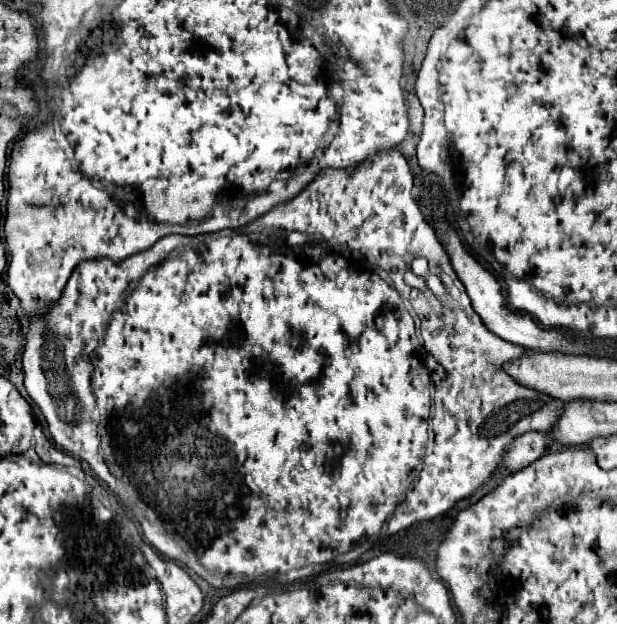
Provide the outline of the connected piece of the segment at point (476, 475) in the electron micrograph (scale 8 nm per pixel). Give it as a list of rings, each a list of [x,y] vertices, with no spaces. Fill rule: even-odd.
[[[392,149],[392,153],[376,153],[376,157],[368,157],[368,161],[364,161],[364,165],[356,165],[356,169],[352,169],[352,173],[348,173],[348,169],[342,169],[342,171],[338,171],[338,175],[336,175],[336,179],[326,179],[326,177],[330,177],[330,175],[332,175],[332,177],[334,177],[334,173],[336,173],[336,171],[334,171],[334,169],[324,169],[324,173],[318,173],[318,177],[316,177],[316,179],[314,179],[314,181],[312,181],[312,183],[310,183],[310,185],[308,185],[308,187],[306,187],[306,189],[302,189],[302,191],[300,191],[300,193],[298,193],[298,195],[296,195],[296,197],[292,197],[292,199],[290,199],[290,201],[286,201],[286,203],[280,203],[280,205],[276,205],[276,207],[272,207],[272,209],[270,209],[270,211],[268,211],[268,213],[266,213],[266,215],[262,215],[262,217],[258,217],[258,219],[256,219],[256,221],[252,221],[252,223],[248,223],[248,225],[244,225],[244,227],[240,227],[240,229],[234,229],[234,231],[224,231],[224,233],[214,233],[214,235],[194,235],[194,237],[186,237],[186,235],[166,235],[166,237],[162,237],[162,239],[160,239],[160,241],[158,241],[158,243],[156,243],[156,245],[152,245],[152,247],[150,247],[150,249],[146,249],[146,251],[140,251],[140,253],[136,253],[136,255],[132,255],[132,257],[128,257],[128,259],[124,259],[124,261],[118,261],[118,263],[116,263],[116,261],[110,261],[110,259],[88,259],[88,261],[82,261],[82,263],[80,263],[80,265],[78,265],[78,267],[76,267],[76,269],[74,269],[74,273],[72,273],[72,277],[70,277],[70,279],[68,279],[68,283],[66,283],[66,287],[64,287],[64,293],[62,293],[62,297],[60,297],[60,299],[58,299],[58,301],[56,301],[56,303],[52,303],[52,305],[48,305],[48,307],[42,307],[42,309],[38,309],[38,311],[36,311],[36,313],[32,313],[32,315],[30,315],[30,325],[28,325],[28,331],[26,331],[26,349],[24,349],[24,355],[22,355],[22,363],[24,363],[24,387],[26,387],[26,391],[28,391],[28,395],[30,395],[30,399],[32,399],[32,401],[34,401],[34,403],[36,403],[36,405],[38,405],[38,407],[40,407],[40,411],[42,411],[42,415],[44,415],[44,417],[46,417],[46,423],[48,423],[48,431],[50,431],[50,435],[52,435],[52,439],[54,439],[54,441],[56,441],[56,445],[58,445],[58,447],[62,447],[62,449],[64,449],[64,451],[70,451],[70,453],[74,453],[74,455],[78,455],[78,457],[80,457],[80,459],[86,459],[86,461],[88,461],[88,457],[94,457],[94,455],[96,455],[96,453],[97,453],[97,456],[98,456],[98,457],[96,457],[96,459],[94,459],[94,463],[96,463],[96,465],[92,465],[92,467],[94,467],[94,469],[96,469],[96,475],[98,475],[98,477],[100,477],[100,479],[102,479],[102,481],[104,481],[104,483],[108,483],[108,485],[110,485],[110,489],[112,489],[112,491],[114,491],[114,493],[116,493],[116,495],[118,495],[118,497],[120,497],[120,501],[122,501],[122,503],[124,503],[124,505],[126,505],[126,507],[128,507],[128,511],[132,511],[132,513],[134,513],[134,517],[136,517],[136,519],[138,519],[138,521],[140,521],[140,525],[142,525],[142,531],[144,531],[144,535],[146,535],[146,539],[148,539],[148,541],[150,541],[150,543],[152,543],[152,545],[154,545],[154,547],[156,547],[156,551],[160,551],[160,553],[162,553],[162,555],[164,555],[164,557],[168,557],[168,559],[176,559],[176,561],[180,561],[180,565],[184,565],[184,567],[188,567],[188,569],[190,569],[190,571],[194,571],[194,573],[196,573],[196,575],[198,575],[198,577],[202,577],[202,579],[204,579],[204,581],[208,581],[208,583],[210,583],[210,585],[212,585],[212,587],[226,587],[226,589],[240,589],[240,587],[244,587],[244,585],[252,585],[252,581],[250,581],[250,577],[228,577],[228,575],[256,575],[256,577],[258,577],[258,575],[282,575],[282,573],[288,573],[288,571],[292,571],[292,569],[302,569],[302,567],[308,567],[308,565],[320,565],[320,563],[330,563],[330,561],[336,561],[336,557],[338,557],[338,555],[342,555],[342,553],[348,553],[348,551],[352,551],[352,549],[354,549],[354,547],[356,547],[356,545],[362,545],[362,543],[364,543],[364,541],[368,541],[368,539],[370,539],[370,537],[374,537],[374,535],[378,535],[378,533],[380,533],[380,531],[382,531],[382,527],[384,527],[384,523],[388,523],[388,529],[386,529],[386,531],[384,531],[384,537],[390,537],[390,535],[394,535],[394,533],[396,533],[396,531],[400,531],[400,529],[406,529],[406,527],[410,527],[410,525],[412,525],[412,523],[416,523],[416,521],[428,521],[428,519],[434,519],[434,517],[438,517],[438,515],[442,515],[442,513],[446,513],[446,511],[448,511],[448,509],[452,509],[452,505],[454,505],[454,503],[456,503],[456,501],[460,501],[460,499],[466,499],[466,497],[468,497],[468,495],[470,495],[470,493],[472,493],[472,491],[474,491],[474,489],[478,489],[478,487],[480,487],[480,485],[482,485],[482,483],[484,483],[484,481],[486,481],[486,479],[488,479],[488,477],[490,477],[490,475],[492,475],[492,471],[494,471],[494,469],[496,469],[496,467],[498,467],[498,463],[500,463],[500,461],[502,461],[502,455],[504,455],[504,453],[506,453],[506,449],[508,449],[508,445],[510,445],[510,443],[512,443],[512,439],[514,439],[514,437],[516,437],[516,435],[522,435],[522,433],[526,433],[526,431],[548,431],[548,429],[552,429],[552,427],[554,427],[554,423],[558,423],[558,419],[560,419],[560,415],[562,415],[562,411],[564,411],[564,403],[562,403],[562,401],[558,401],[558,399],[554,399],[554,397],[550,397],[550,395],[546,395],[546,393],[542,393],[542,391],[536,391],[536,389],[530,389],[530,387],[524,387],[524,385],[520,385],[520,383],[518,383],[518,381],[516,381],[516,379],[512,379],[512,377],[510,377],[510,375],[508,375],[508,373],[506,373],[506,371],[504,371],[504,369],[502,369],[502,367],[504,367],[504,365],[506,365],[506,363],[508,363],[508,361],[514,361],[514,359],[518,359],[518,357],[522,357],[522,355],[524,355],[524,349],[522,349],[522,347],[518,347],[518,345],[512,345],[512,343],[508,343],[508,341],[502,341],[502,339],[500,339],[500,337],[496,337],[496,335],[494,335],[494,333],[488,333],[488,329],[484,329],[484,325],[482,325],[482,321],[480,321],[480,317],[478,317],[478,315],[476,315],[476,313],[475,313],[475,311],[474,311],[474,310],[473,310],[473,308],[472,308],[472,305],[471,305],[471,301],[470,301],[470,299],[469,299],[469,297],[466,297],[466,291],[464,291],[464,287],[462,287],[462,285],[460,285],[460,280],[459,280],[459,279],[458,279],[458,276],[457,276],[457,275],[454,275],[454,271],[452,271],[452,269],[450,269],[450,267],[451,267],[451,264],[450,264],[450,260],[449,260],[449,258],[448,258],[448,255],[447,255],[447,254],[446,254],[446,252],[445,252],[445,249],[443,249],[443,246],[442,246],[442,244],[441,244],[441,242],[440,242],[440,241],[439,241],[439,240],[438,240],[438,238],[437,238],[437,236],[436,236],[436,234],[435,234],[435,232],[434,232],[434,230],[433,230],[433,228],[432,228],[432,227],[431,227],[431,226],[430,226],[430,225],[429,225],[429,223],[428,223],[428,222],[427,222],[427,221],[426,221],[426,219],[425,219],[425,217],[424,217],[424,215],[423,215],[423,213],[422,213],[422,221],[420,221],[420,225],[416,225],[416,227],[410,227],[410,201],[412,201],[412,199],[414,199],[414,201],[416,201],[416,205],[418,205],[418,202],[417,202],[417,200],[416,200],[416,199],[415,199],[415,197],[414,197],[414,196],[413,196],[413,188],[414,188],[414,183],[413,183],[413,182],[414,182],[414,177],[413,177],[413,175],[412,175],[412,173],[410,173],[410,167],[408,167],[408,163],[406,163],[406,159],[404,159],[404,155],[402,155],[402,153],[400,153],[400,151],[398,151],[398,149]],[[352,249],[354,249],[354,251],[360,251],[360,253],[362,253],[362,255],[364,255],[364,257],[366,257],[366,259],[368,259],[368,263],[370,263],[370,265],[376,265],[376,267],[382,267],[382,269],[386,269],[386,271],[387,271],[387,272],[388,272],[388,273],[387,273],[387,272],[386,272],[386,271],[384,271],[384,270],[382,270],[382,269],[379,269],[379,268],[378,268],[378,275],[376,275],[376,273],[374,273],[374,271],[372,271],[372,267],[370,267],[370,265],[368,265],[368,263],[364,263],[364,259],[360,259],[360,261],[358,261],[358,259],[356,259],[356,253],[352,253]],[[419,256],[421,256],[421,257],[424,257],[424,258],[426,258],[426,259],[427,259],[427,261],[428,261],[428,262],[429,262],[429,264],[435,264],[435,269],[437,269],[437,270],[438,270],[438,271],[440,271],[440,272],[441,272],[441,273],[440,273],[440,274],[435,274],[435,275],[437,275],[437,276],[438,276],[438,277],[440,277],[440,279],[441,279],[441,280],[442,280],[442,282],[443,282],[443,285],[444,285],[444,287],[445,287],[445,290],[446,290],[446,296],[445,296],[445,298],[444,298],[444,299],[443,299],[443,300],[442,300],[442,301],[449,301],[449,305],[446,305],[446,307],[444,307],[444,315],[442,315],[442,317],[434,317],[434,315],[430,315],[430,317],[429,317],[429,315],[428,315],[428,314],[429,314],[429,313],[430,313],[430,311],[431,311],[431,309],[412,309],[412,306],[411,306],[411,307],[408,307],[408,306],[404,306],[404,305],[400,305],[400,307],[401,307],[401,308],[400,308],[400,307],[398,307],[398,301],[396,301],[396,305],[394,305],[394,301],[392,301],[392,297],[394,297],[394,293],[396,293],[396,291],[394,291],[394,289],[392,289],[392,287],[390,287],[390,285],[388,285],[388,283],[390,283],[390,282],[391,282],[391,279],[392,279],[392,280],[394,280],[394,281],[393,281],[393,286],[394,286],[394,287],[396,287],[396,289],[398,289],[398,293],[400,293],[400,295],[402,295],[402,297],[404,297],[404,299],[406,299],[406,297],[408,297],[408,293],[410,293],[410,292],[411,292],[411,287],[410,287],[410,286],[409,286],[409,285],[407,285],[407,284],[406,284],[406,283],[405,283],[405,282],[404,282],[404,274],[399,274],[399,273],[405,273],[405,272],[406,272],[406,270],[407,270],[407,268],[408,268],[408,267],[409,267],[409,264],[410,264],[410,263],[411,263],[411,262],[412,262],[412,261],[413,261],[413,259],[414,259],[414,257],[419,257]],[[120,297],[122,297],[122,305],[120,305],[120,307],[118,307],[118,309],[116,309],[116,311],[114,311],[114,307],[116,307],[116,301],[118,301],[118,299],[120,299]],[[94,349],[96,349],[96,365],[94,365],[94,371],[92,371],[92,365],[90,365],[90,355],[92,355],[92,351],[94,351]],[[433,380],[442,380],[442,383],[440,383],[440,385],[438,385],[438,387],[436,387],[436,390],[435,390],[435,385],[434,385],[434,381],[433,381]],[[94,407],[98,407],[98,411],[100,411],[100,425],[94,425],[94,421],[92,421],[92,417],[90,417],[90,415],[92,415],[92,411],[94,411]],[[400,503],[402,503],[402,517],[394,517],[394,515],[396,515],[396,511],[398,511],[398,507],[400,507]]]

